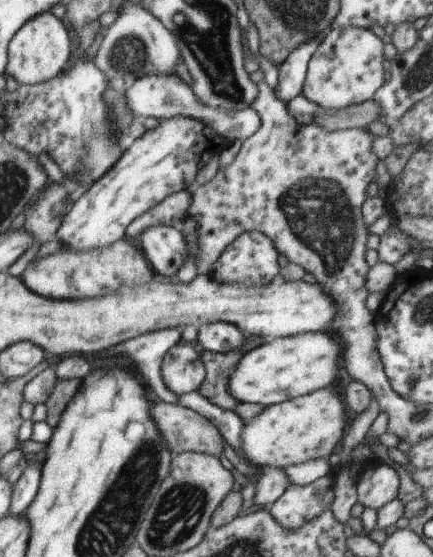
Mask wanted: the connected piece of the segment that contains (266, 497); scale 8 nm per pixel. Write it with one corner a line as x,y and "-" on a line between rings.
265,466
259,476
255,491
254,504
272,505
272,503
283,495
283,492
292,484
289,476
286,476
285,468

